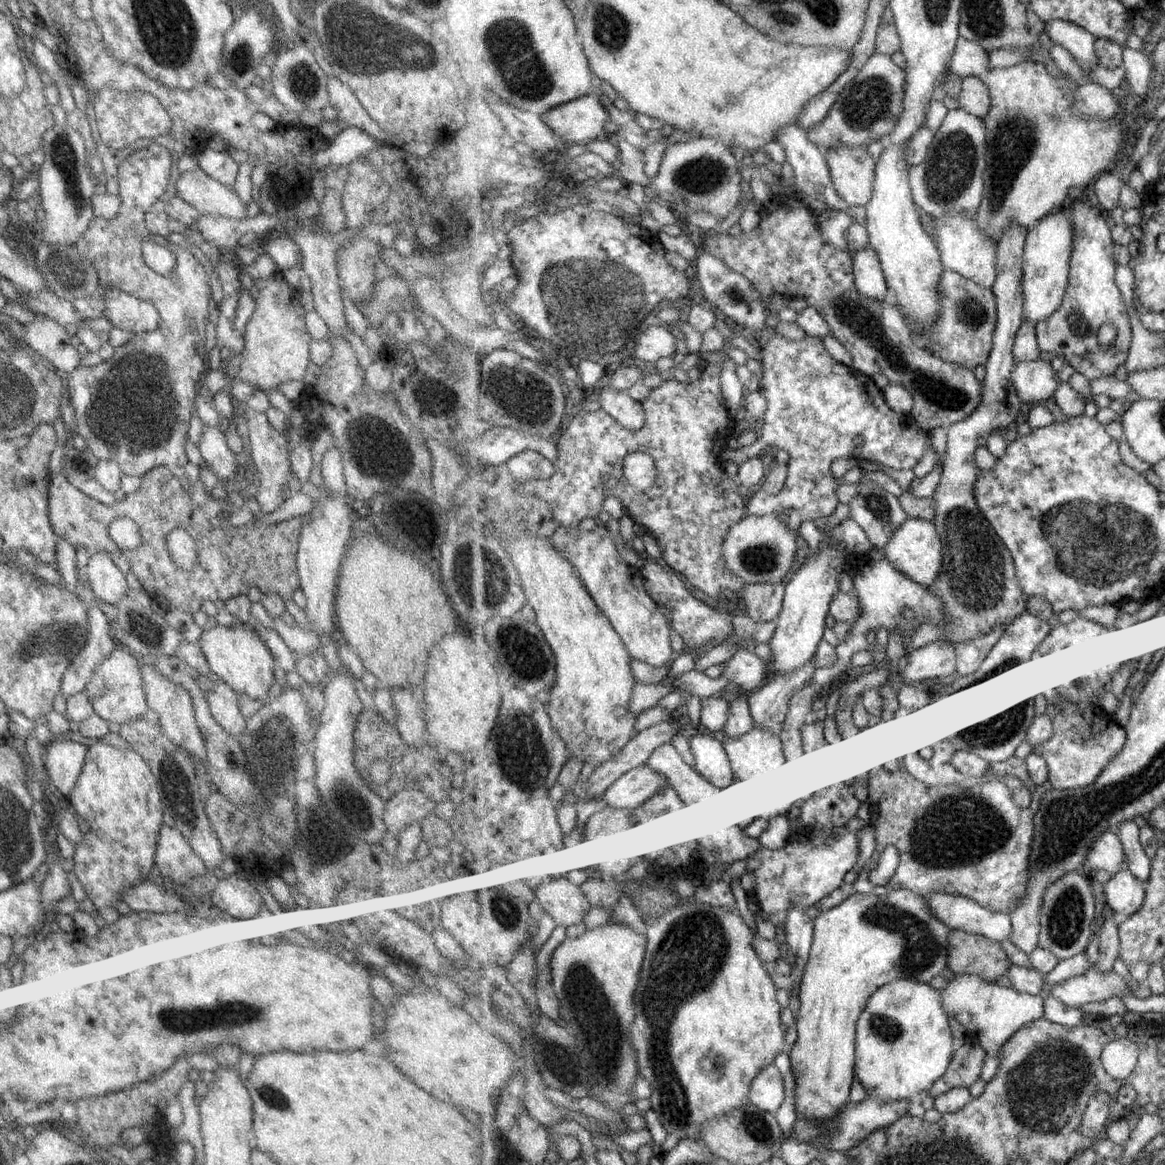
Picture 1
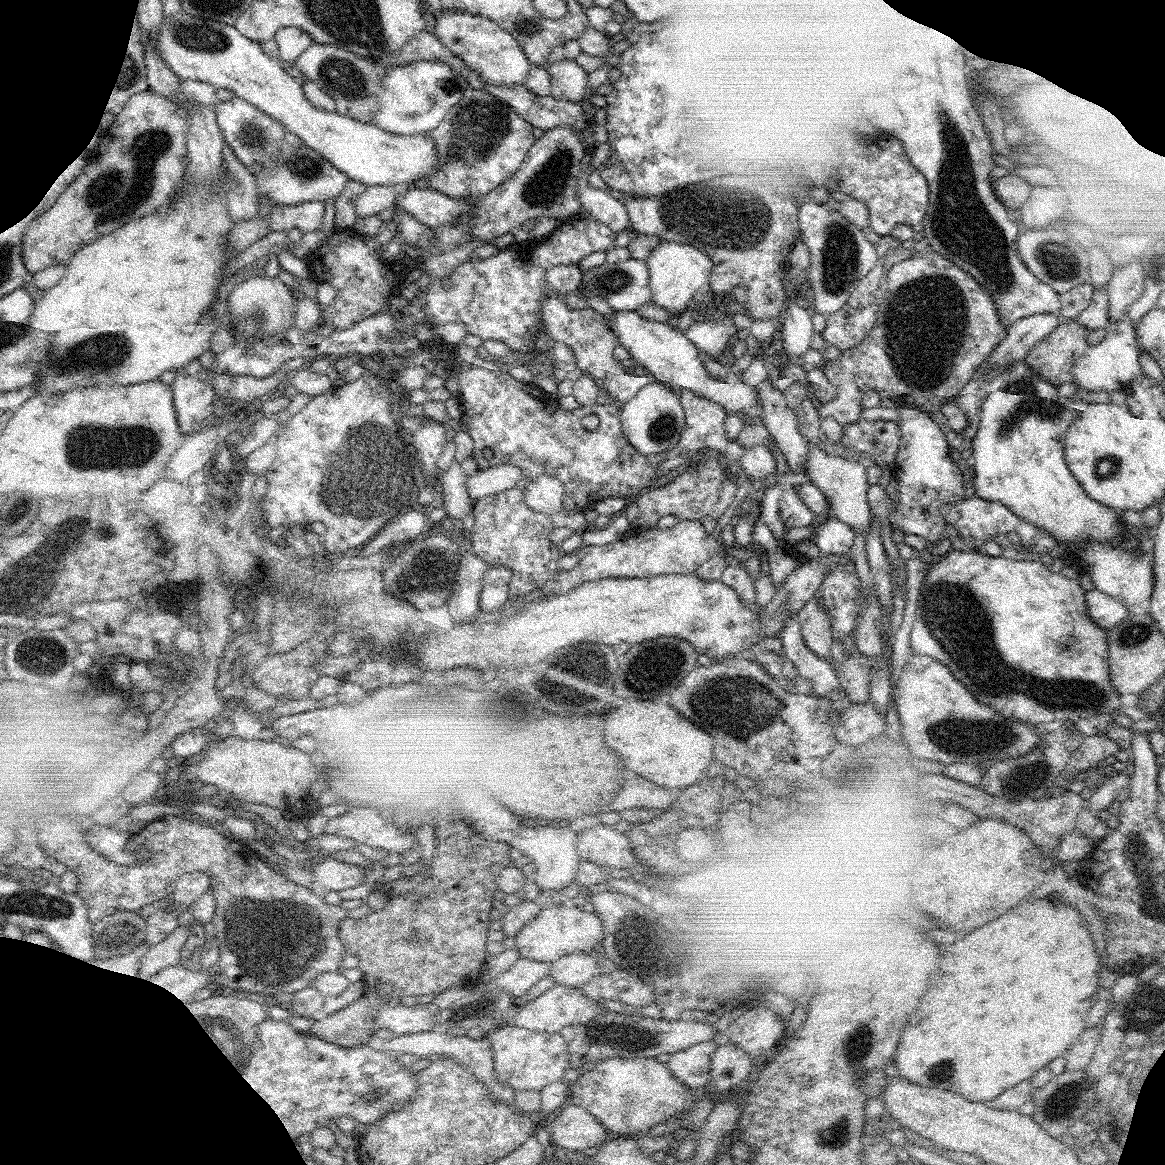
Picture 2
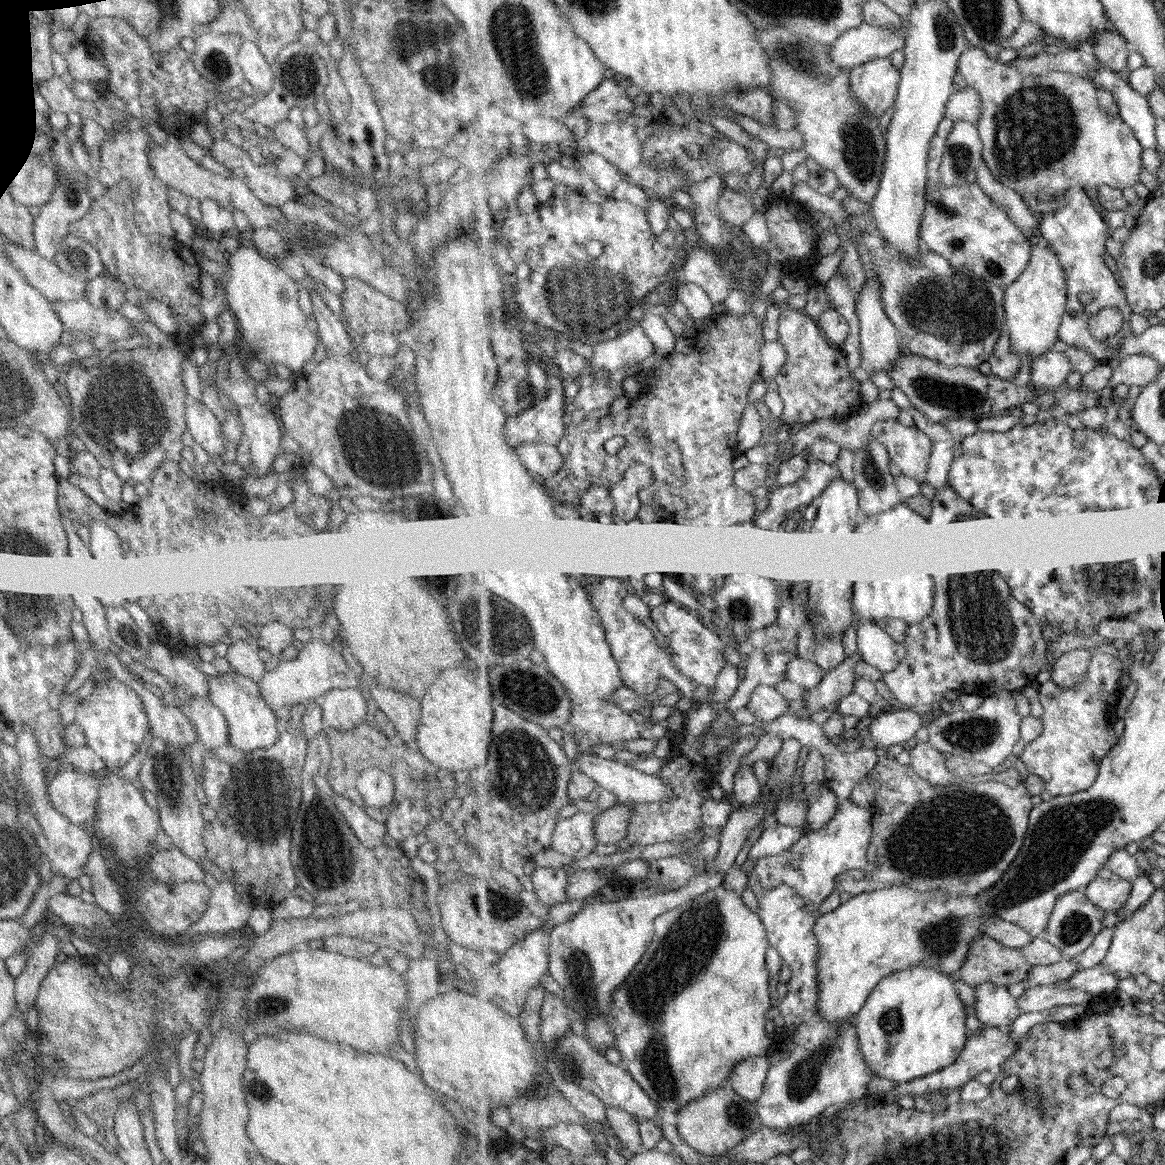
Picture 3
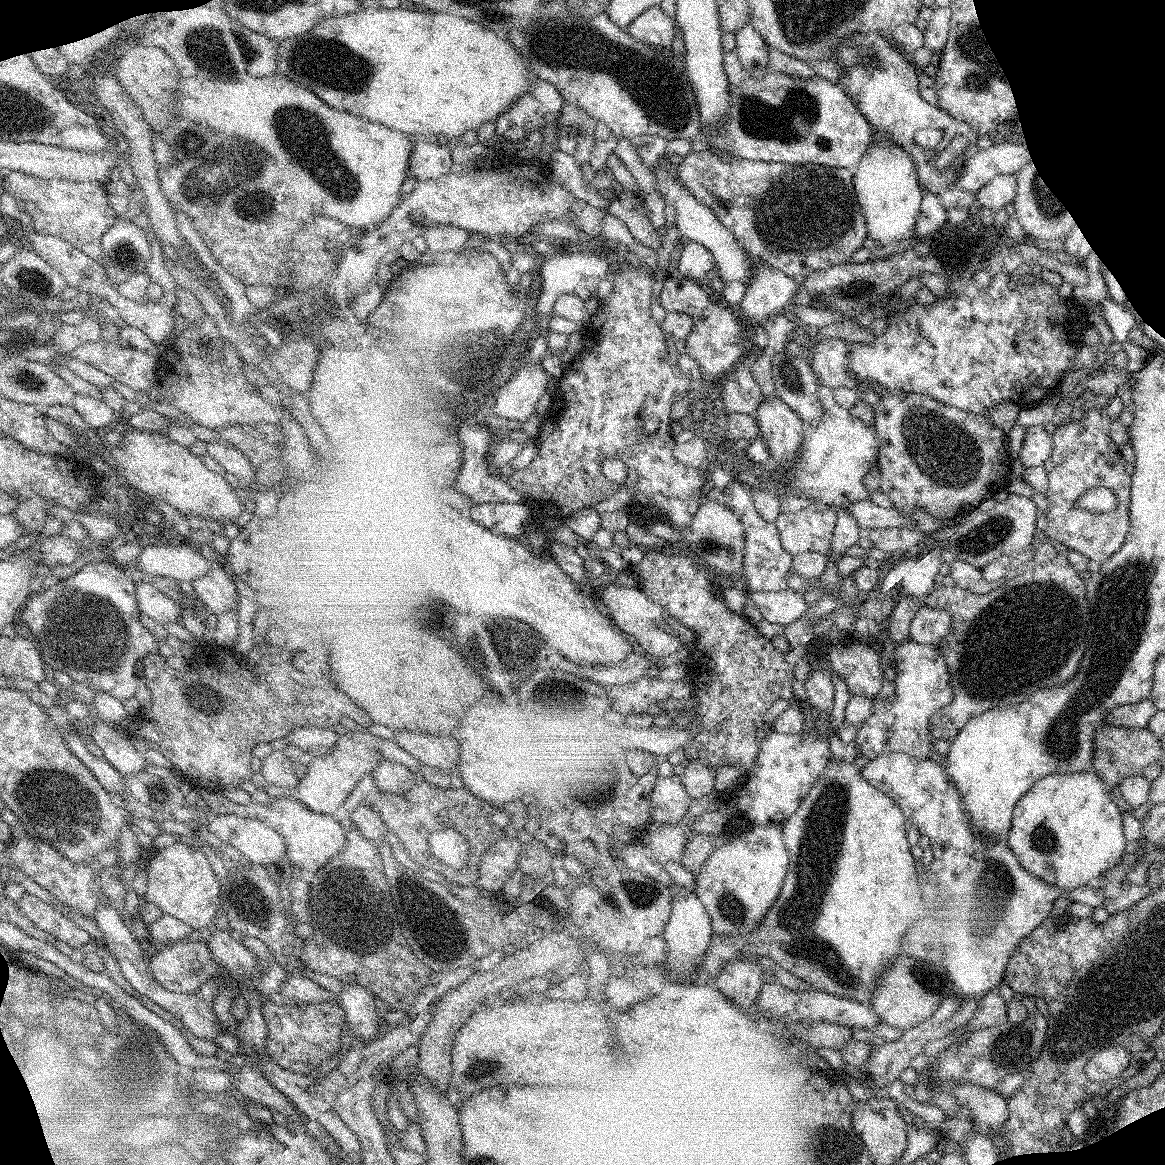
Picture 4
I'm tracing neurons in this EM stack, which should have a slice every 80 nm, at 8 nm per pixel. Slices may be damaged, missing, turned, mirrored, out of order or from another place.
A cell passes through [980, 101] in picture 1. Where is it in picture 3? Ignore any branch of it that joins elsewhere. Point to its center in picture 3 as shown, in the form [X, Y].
[967, 106]

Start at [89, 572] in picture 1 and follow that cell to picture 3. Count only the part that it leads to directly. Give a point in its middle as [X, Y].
[103, 544]

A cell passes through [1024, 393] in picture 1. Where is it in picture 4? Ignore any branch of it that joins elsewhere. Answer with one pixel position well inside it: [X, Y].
[934, 215]

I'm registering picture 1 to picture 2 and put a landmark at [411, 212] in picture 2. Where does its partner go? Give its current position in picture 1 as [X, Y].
[857, 275]

